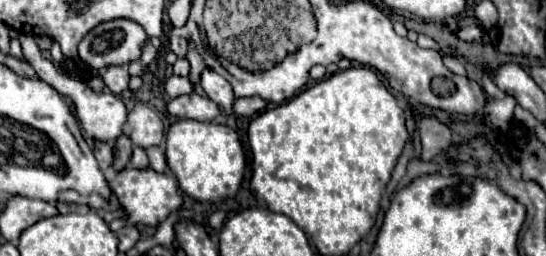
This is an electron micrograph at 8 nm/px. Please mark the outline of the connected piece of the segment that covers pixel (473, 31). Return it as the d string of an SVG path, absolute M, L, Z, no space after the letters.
M477 25L463 27L463 29L457 31L457 37L463 39L463 41L469 41L469 43L473 43L473 41L481 41L481 37L483 37L483 29L477 27Z

